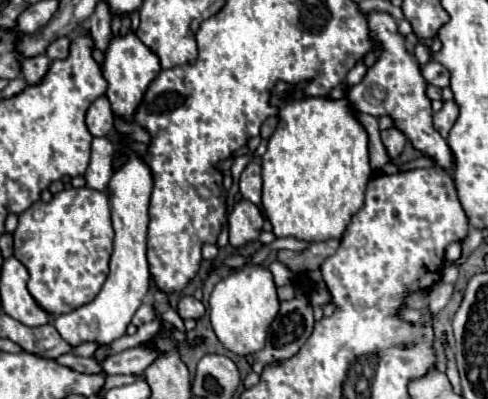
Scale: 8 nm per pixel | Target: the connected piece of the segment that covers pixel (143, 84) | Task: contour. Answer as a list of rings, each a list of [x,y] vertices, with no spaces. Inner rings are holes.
[[[127,32],[125,36],[111,36],[109,40],[109,46],[103,54],[103,64],[101,64],[101,70],[103,70],[103,78],[107,80],[107,98],[111,102],[111,110],[117,118],[121,120],[127,120],[127,122],[133,122],[133,116],[137,112],[137,108],[141,106],[143,102],[143,96],[149,88],[149,84],[159,76],[161,72],[161,62],[157,58],[157,54],[147,48],[135,32]]]

